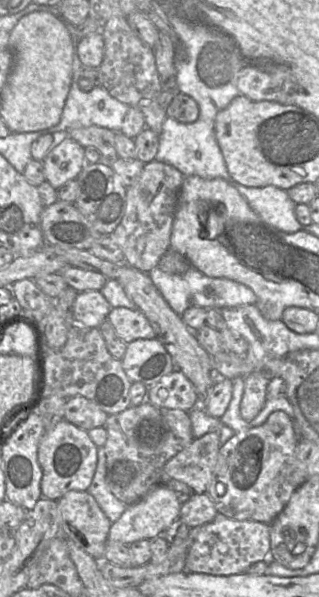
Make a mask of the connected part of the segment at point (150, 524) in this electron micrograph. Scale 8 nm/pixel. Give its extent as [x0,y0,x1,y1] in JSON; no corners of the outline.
[108,484,180,545]

